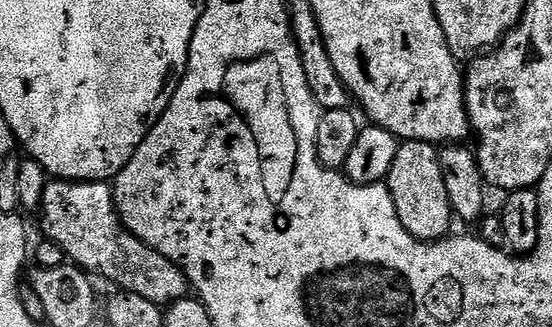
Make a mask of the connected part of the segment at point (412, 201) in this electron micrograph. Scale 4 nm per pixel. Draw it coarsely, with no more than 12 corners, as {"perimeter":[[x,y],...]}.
{"perimeter":[[401,143],[388,175],[398,222],[443,240],[454,213],[437,145]]}

